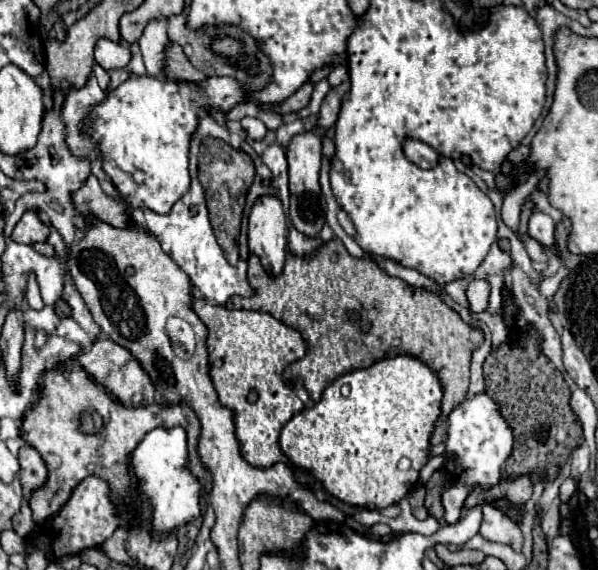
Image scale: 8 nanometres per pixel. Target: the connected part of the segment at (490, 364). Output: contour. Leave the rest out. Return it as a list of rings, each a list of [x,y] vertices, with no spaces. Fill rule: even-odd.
[[[525,331],[517,343],[501,343],[493,349],[485,359],[483,373],[485,393],[499,405],[501,415],[513,431],[511,457],[515,465],[507,465],[507,475],[531,473],[535,479],[555,479],[559,465],[581,443],[581,427],[569,407],[569,389],[563,375],[545,359],[541,347],[537,347],[537,331]]]

